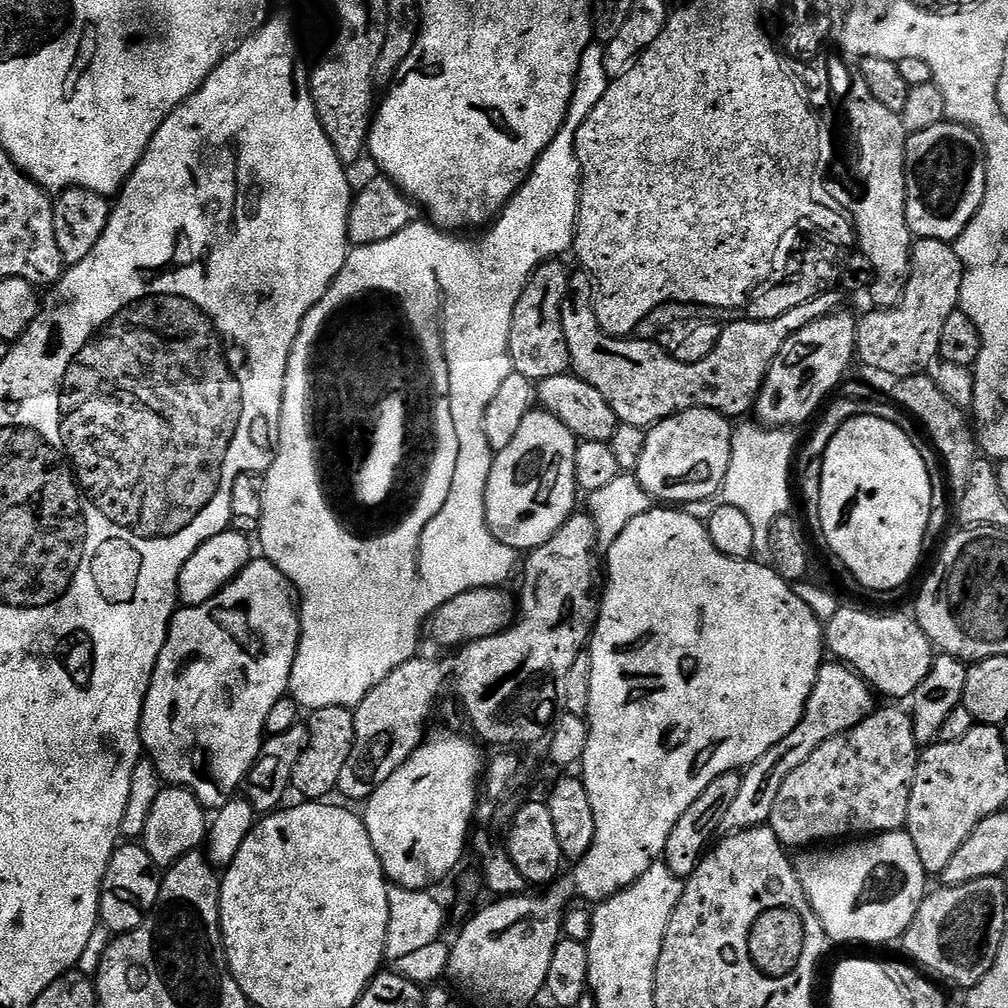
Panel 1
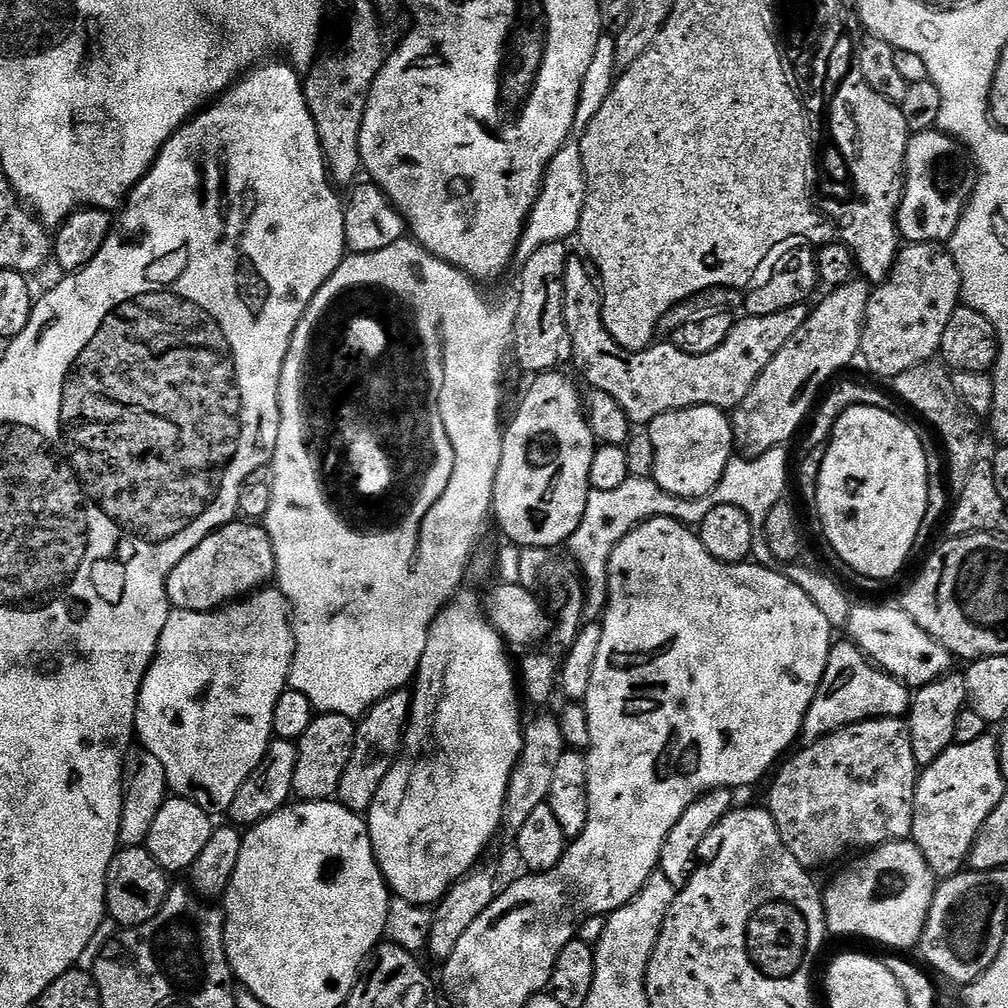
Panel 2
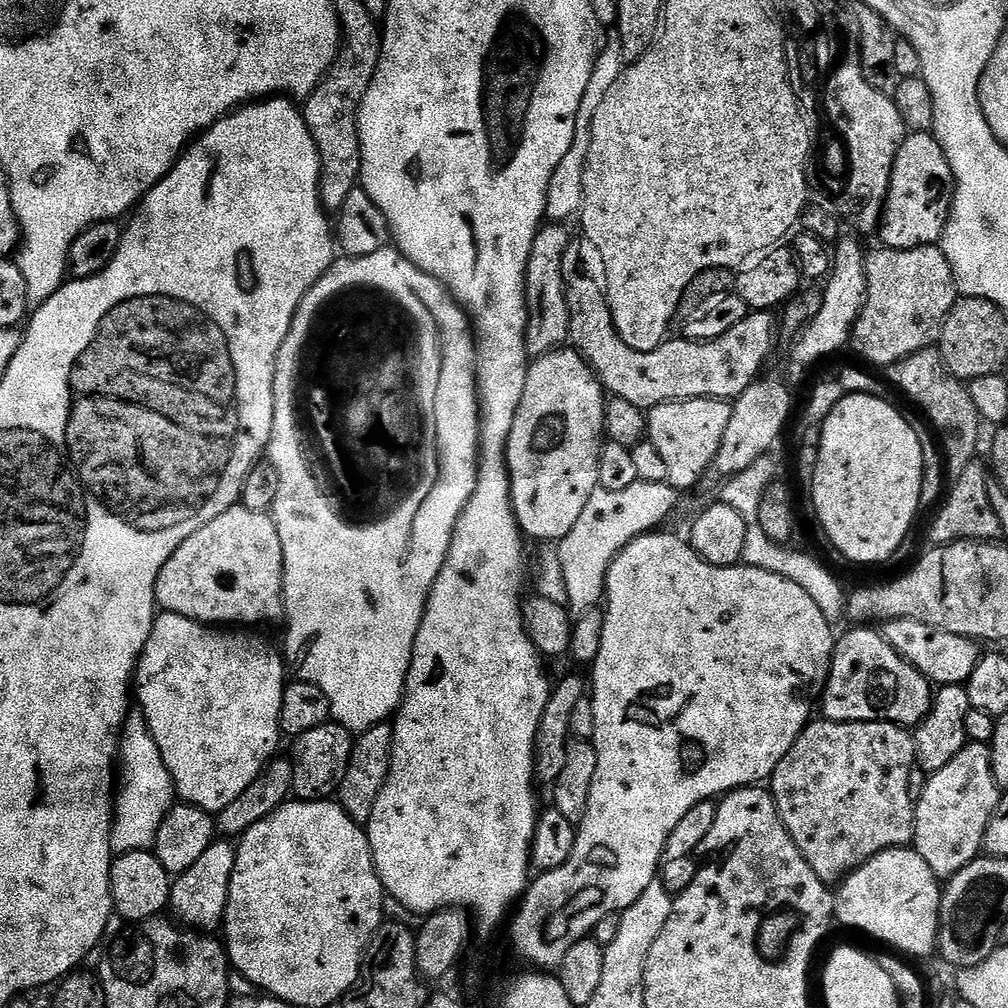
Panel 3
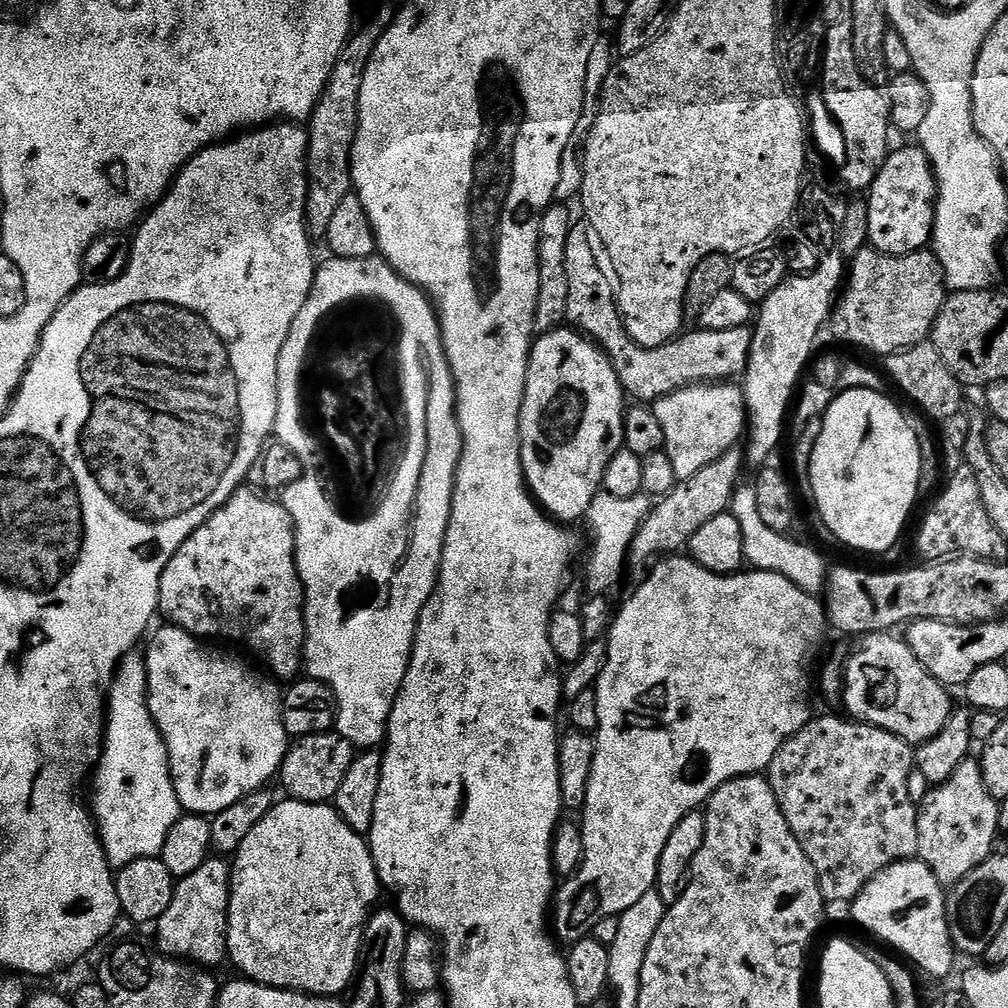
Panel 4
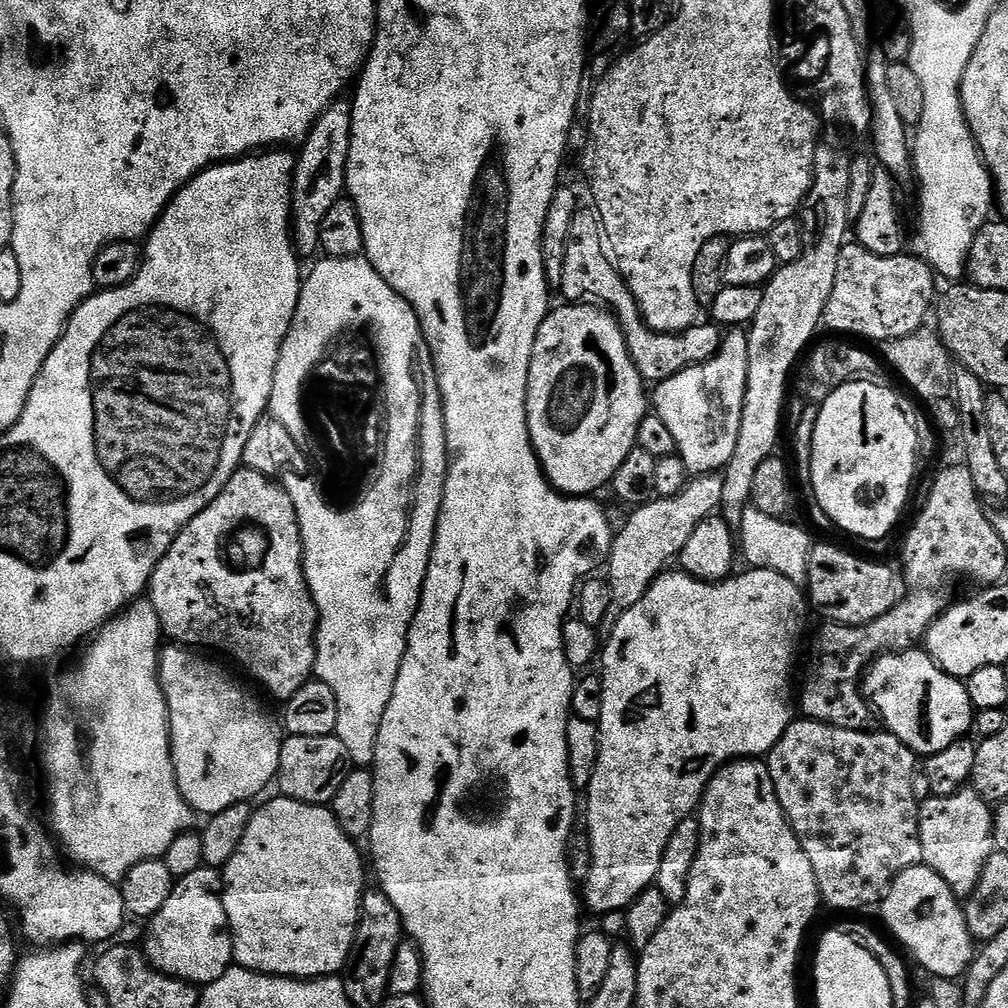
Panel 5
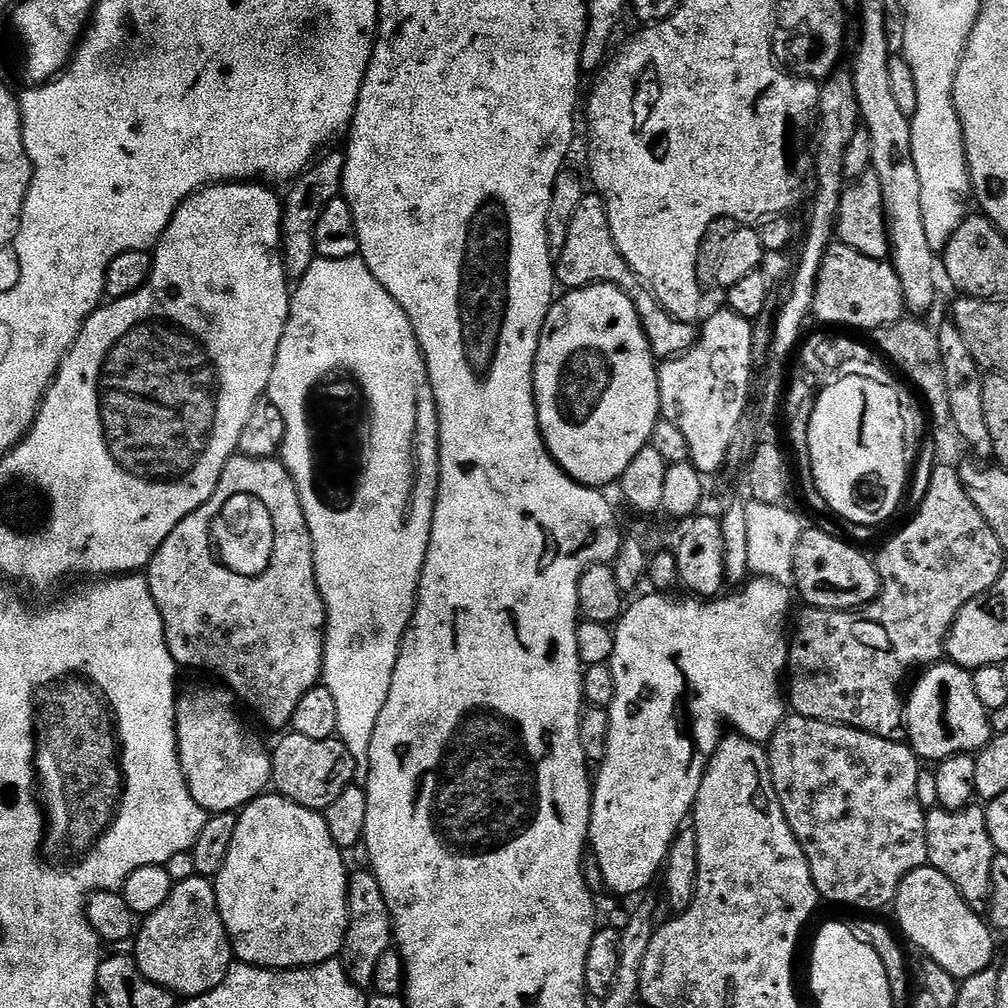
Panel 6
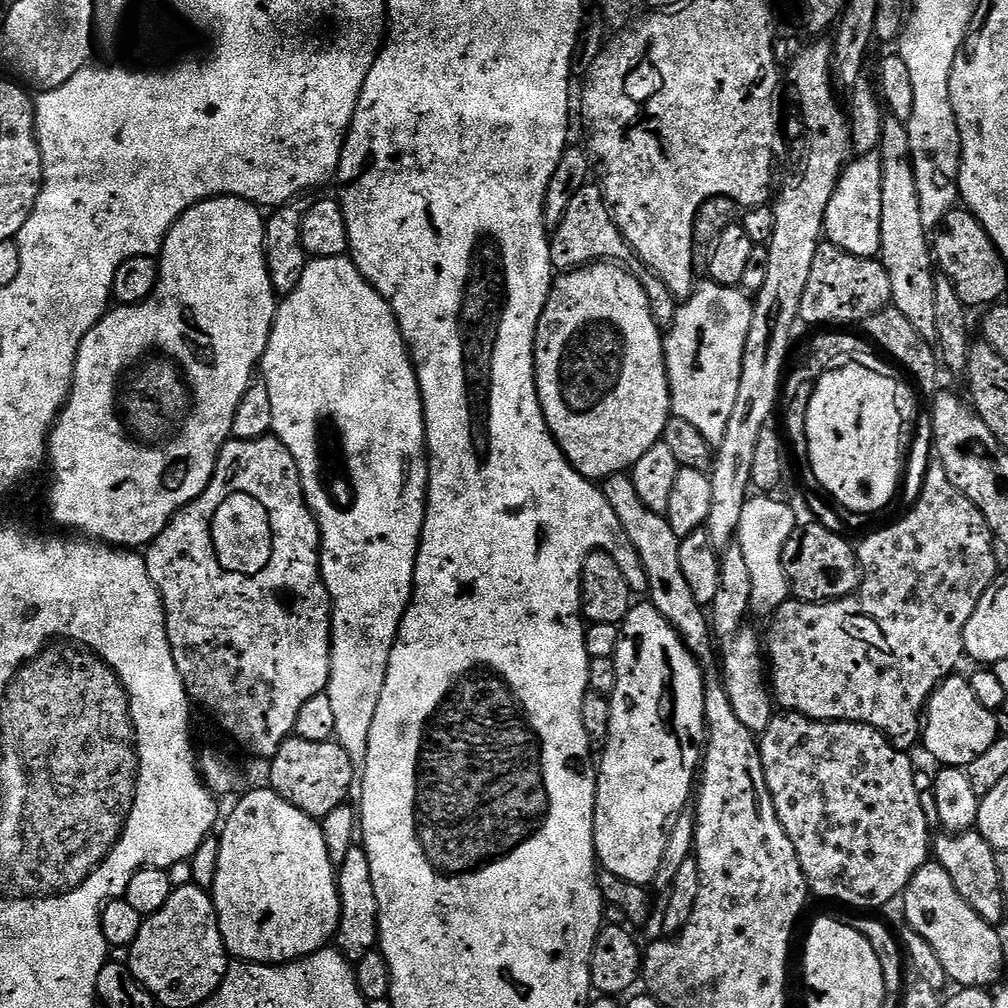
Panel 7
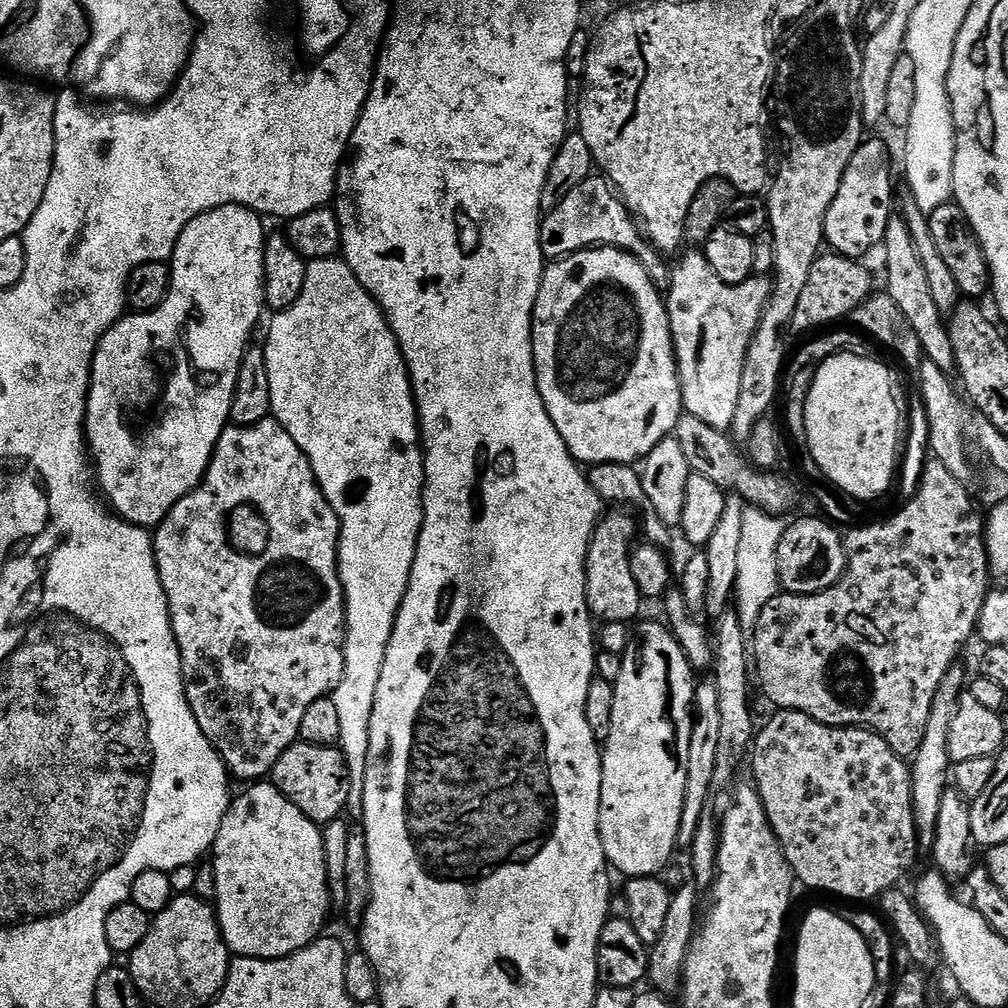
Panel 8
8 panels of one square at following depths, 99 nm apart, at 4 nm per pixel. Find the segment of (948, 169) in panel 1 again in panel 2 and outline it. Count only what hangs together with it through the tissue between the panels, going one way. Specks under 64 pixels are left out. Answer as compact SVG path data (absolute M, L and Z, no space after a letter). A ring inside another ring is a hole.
M933 130L909 135L904 163L904 197L896 215L901 241L944 244L954 230L976 188L976 166L959 140Z

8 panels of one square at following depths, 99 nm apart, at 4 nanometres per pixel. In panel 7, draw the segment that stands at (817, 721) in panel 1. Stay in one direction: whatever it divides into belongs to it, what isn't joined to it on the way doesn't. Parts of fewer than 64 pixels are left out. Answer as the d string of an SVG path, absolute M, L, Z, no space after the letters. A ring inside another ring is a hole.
M953 674L947 680L940 681L929 696L926 715L922 720L922 748L924 744L925 750L937 760L937 765L967 769L968 765L974 762L974 758L978 758L978 754L986 754L986 750L990 750L990 746L994 746L998 733L993 709L982 706L974 698L971 687L964 685L963 688L958 677L959 675Z

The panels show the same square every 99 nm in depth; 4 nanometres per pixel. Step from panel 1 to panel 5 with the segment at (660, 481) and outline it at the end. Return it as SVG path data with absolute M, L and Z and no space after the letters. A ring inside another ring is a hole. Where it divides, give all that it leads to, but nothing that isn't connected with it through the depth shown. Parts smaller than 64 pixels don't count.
M732 330L721 339L720 348L715 356L674 374L674 378L666 378L661 384L655 385L656 393L653 391L650 396L654 415L662 418L670 434L674 434L676 451L692 476L719 473L730 462L730 454L734 454L734 445L738 443L738 430L742 430L742 406L746 398L747 377L748 333L744 330Z

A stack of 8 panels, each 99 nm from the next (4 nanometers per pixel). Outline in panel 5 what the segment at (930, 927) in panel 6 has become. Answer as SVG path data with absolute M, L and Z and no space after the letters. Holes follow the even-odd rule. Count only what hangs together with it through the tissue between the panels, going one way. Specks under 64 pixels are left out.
M917 866L898 874L896 881L884 893L883 908L885 926L908 947L907 955L912 955L929 972L929 977L959 981L972 965L974 941L966 926L961 901L952 893L950 886L946 886L946 882L942 882L938 874L934 874L934 870Z

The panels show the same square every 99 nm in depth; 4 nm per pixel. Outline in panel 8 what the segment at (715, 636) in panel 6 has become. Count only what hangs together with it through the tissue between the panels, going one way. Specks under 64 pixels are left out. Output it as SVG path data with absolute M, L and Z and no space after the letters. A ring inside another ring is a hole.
M644 624L635 629L634 635L629 639L628 649L622 657L622 675L614 686L614 718L610 722L610 738L603 741L602 755L602 802L600 803L600 837L604 847L604 856L609 865L616 868L624 878L634 876L656 876L672 860L672 855L678 852L677 840L679 838L679 823L682 822L682 800L685 793L687 759L690 758L690 742L692 728L693 696L696 692L697 681L692 681L694 670L684 656L682 646L672 636L671 628L660 624Z

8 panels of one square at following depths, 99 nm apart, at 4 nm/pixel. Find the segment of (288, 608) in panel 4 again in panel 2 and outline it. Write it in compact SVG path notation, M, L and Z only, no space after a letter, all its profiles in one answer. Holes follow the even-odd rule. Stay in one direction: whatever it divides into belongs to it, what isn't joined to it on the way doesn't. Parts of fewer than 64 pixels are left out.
M233 522L219 528L217 532L211 532L205 540L198 542L198 546L194 546L194 550L190 550L190 554L186 554L186 558L182 558L182 562L178 562L178 566L174 566L174 570L168 579L168 602L173 609L181 612L211 612L217 608L223 608L229 602L239 601L241 598L247 597L249 594L265 587L275 575L276 559L274 558L274 546L268 537L268 529L256 522Z

